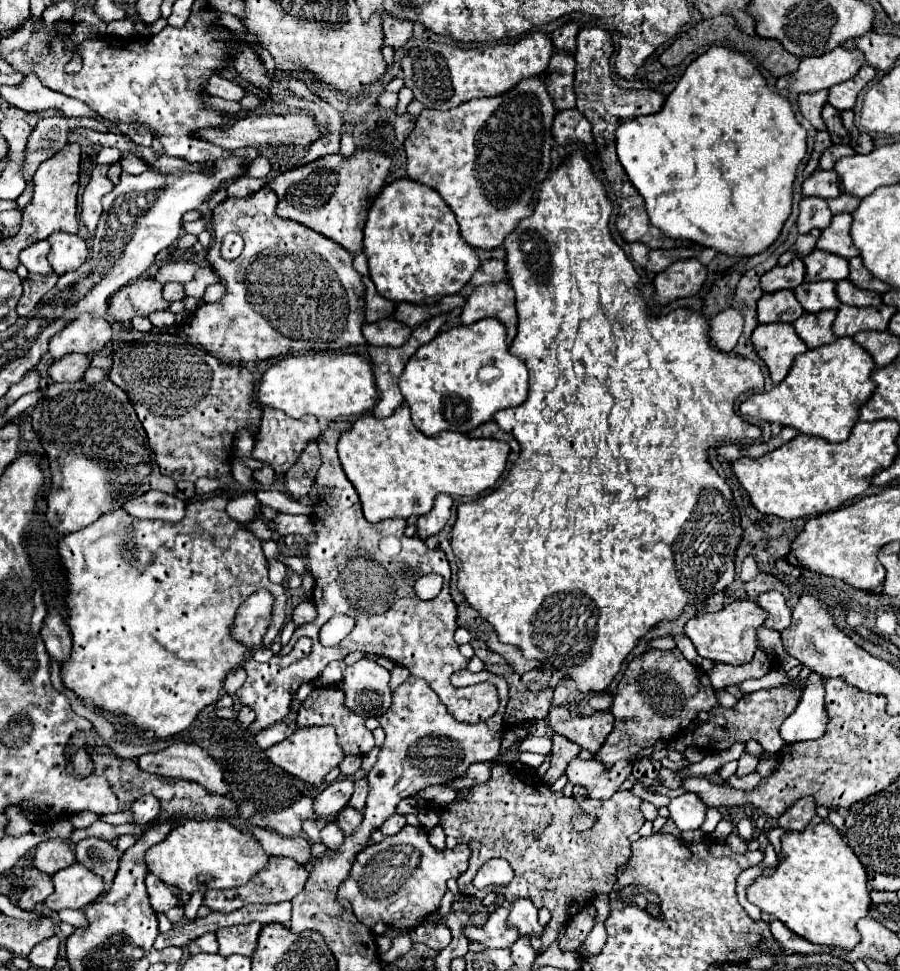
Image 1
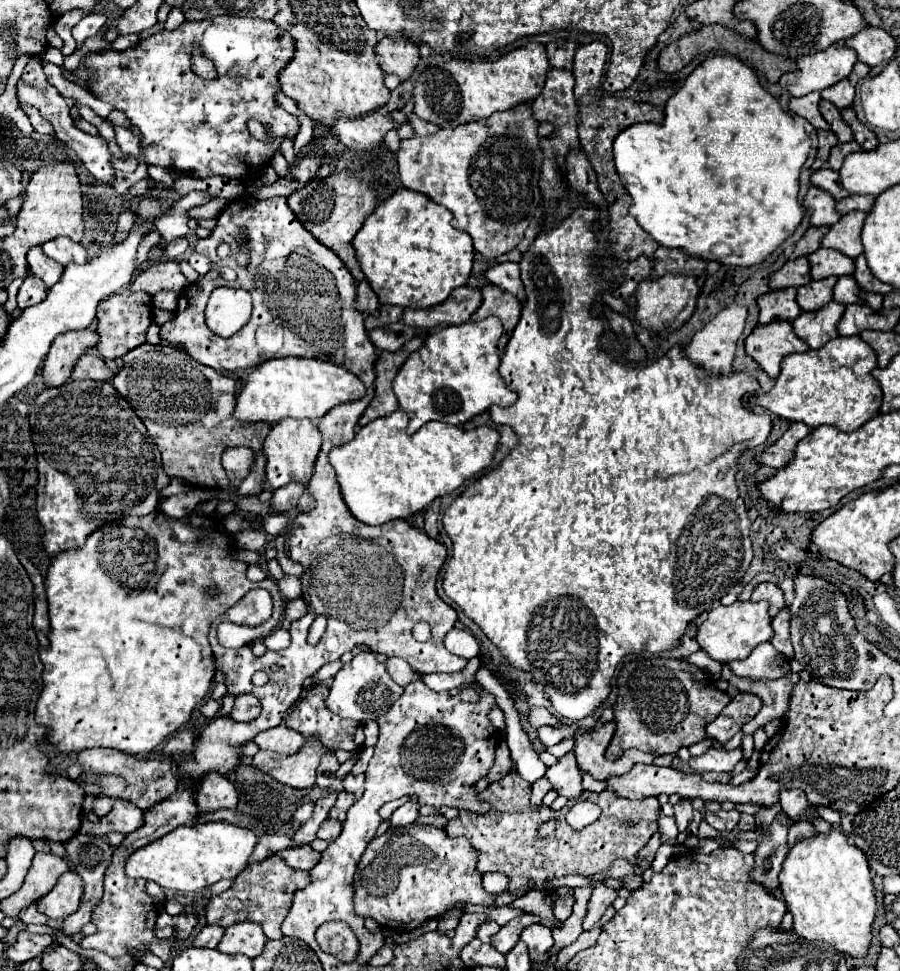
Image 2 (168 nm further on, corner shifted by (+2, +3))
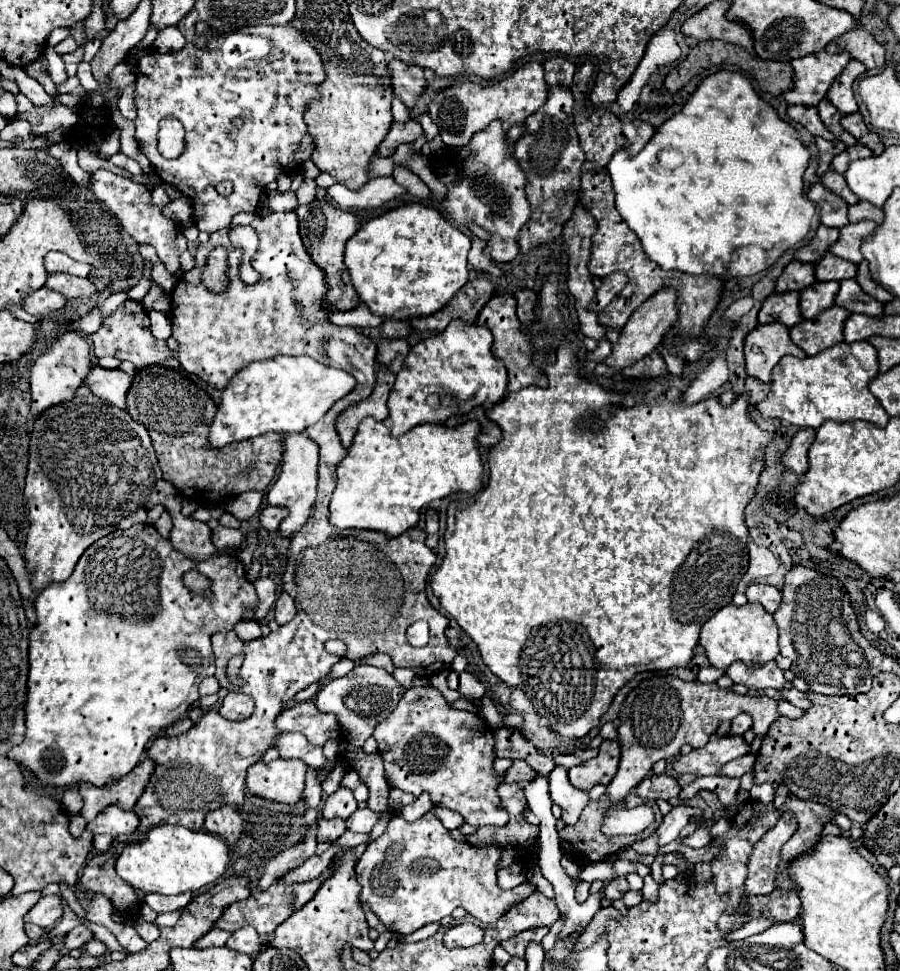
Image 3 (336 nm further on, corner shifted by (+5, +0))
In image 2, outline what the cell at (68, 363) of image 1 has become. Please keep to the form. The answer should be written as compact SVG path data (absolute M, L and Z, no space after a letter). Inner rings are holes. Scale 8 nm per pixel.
M84 354L76 362L70 378L72 380L86 380L86 378L90 378L90 380L108 380L108 378L112 378L112 372L106 368L106 364L100 356Z

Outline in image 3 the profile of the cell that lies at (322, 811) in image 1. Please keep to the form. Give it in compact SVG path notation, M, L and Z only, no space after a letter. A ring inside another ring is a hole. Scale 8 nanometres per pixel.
M313 825L307 833L307 837L303 839L303 843L279 853L277 857L273 857L269 861L269 865L265 867L265 873L263 877L259 879L259 889L269 889L275 881L279 881L283 875L287 875L291 869L303 865L311 855L315 855L315 833L317 833L317 827Z

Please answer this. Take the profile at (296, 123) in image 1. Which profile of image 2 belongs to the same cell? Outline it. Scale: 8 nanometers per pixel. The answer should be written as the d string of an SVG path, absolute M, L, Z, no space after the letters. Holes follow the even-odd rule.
M370 112L358 118L338 114L332 122L332 134L346 148L352 148L352 150L370 150L392 128L398 128L398 124L392 124L388 116L378 112Z

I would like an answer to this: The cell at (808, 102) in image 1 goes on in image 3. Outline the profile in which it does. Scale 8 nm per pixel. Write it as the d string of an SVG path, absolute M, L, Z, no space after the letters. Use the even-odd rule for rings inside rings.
M791 105L791 107L787 109L787 115L789 115L793 121L801 123L811 135L821 135L821 137L827 139L827 141L835 141L835 135L821 123L819 113L817 113L817 107Z

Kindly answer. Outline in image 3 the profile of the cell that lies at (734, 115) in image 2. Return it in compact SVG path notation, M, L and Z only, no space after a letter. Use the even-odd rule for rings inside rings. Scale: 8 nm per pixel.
M717 71L701 81L697 91L689 99L689 103L677 115L673 115L669 121L665 121L655 131L653 139L635 157L629 157L627 151L617 151L611 159L611 163L607 165L607 169L611 175L611 183L613 183L613 191L615 191L615 207L617 207L619 215L625 219L629 229L635 231L635 235L639 237L645 255L651 261L655 261L661 269L681 271L681 273L689 273L689 275L747 277L747 275L755 275L755 273L769 269L787 249L791 249L793 245L801 243L807 237L811 219L815 215L815 205L803 197L803 173L807 169L807 163L809 163L809 149L797 139L797 131L789 123L779 119L775 109L755 93L751 83L735 71ZM669 149L675 149L681 155L681 163L673 169L659 163L659 153L669 151Z

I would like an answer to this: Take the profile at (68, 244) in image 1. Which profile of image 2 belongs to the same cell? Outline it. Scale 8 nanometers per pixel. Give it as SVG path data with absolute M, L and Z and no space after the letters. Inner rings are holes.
M58 236L54 240L48 240L42 244L42 250L48 258L54 258L56 262L60 264L70 264L70 262L76 262L76 264L84 264L86 262L86 250L80 242L74 242L72 238L66 238L66 236Z

